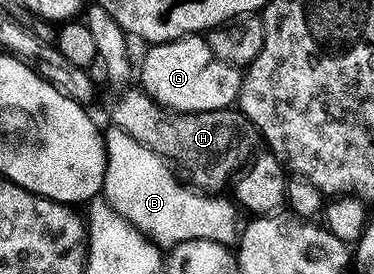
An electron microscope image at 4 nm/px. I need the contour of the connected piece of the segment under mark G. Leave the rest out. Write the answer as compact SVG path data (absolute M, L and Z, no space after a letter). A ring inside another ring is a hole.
M189 36L179 38L173 42L158 42L147 47L148 50L138 62L138 80L145 94L153 98L156 105L166 110L179 110L182 114L193 114L194 112L206 112L207 110L229 109L240 97L241 71L237 67L226 64L210 52L207 41L200 36Z

